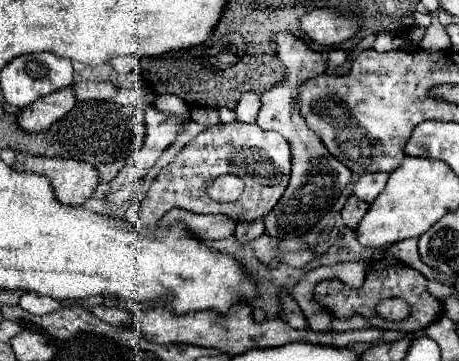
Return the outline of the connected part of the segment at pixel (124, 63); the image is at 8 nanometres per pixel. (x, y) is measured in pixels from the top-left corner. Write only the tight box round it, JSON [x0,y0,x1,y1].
[110,56,136,74]

